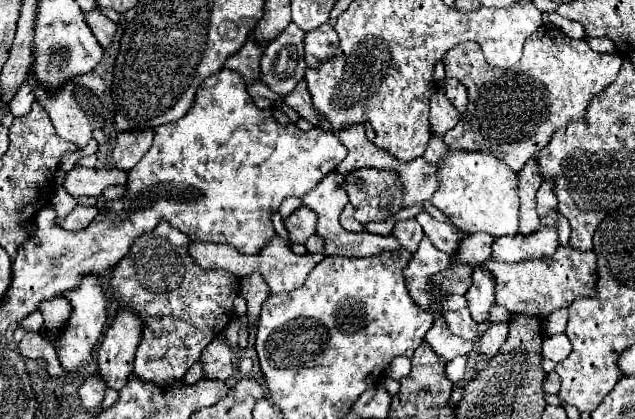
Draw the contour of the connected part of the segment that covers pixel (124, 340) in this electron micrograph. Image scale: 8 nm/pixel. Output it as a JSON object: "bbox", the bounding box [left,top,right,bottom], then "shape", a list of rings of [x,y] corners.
{"bbox":[97,310,141,390],"shape":[[[121,310],[107,328],[97,350],[97,370],[107,388],[121,390],[127,384],[141,340],[141,328],[141,320],[131,310]]]}

